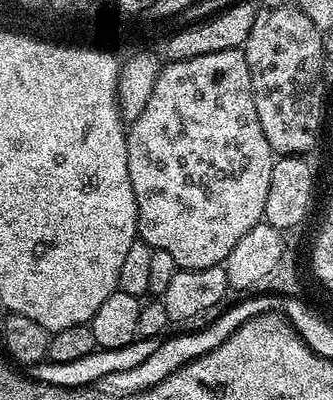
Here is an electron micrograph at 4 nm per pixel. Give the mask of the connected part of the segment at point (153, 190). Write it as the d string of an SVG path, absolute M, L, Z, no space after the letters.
M242 49L226 50L225 52L209 52L209 56L193 56L193 60L181 60L180 62L167 62L162 67L157 76L157 84L153 84L153 96L149 96L149 104L145 104L145 108L141 112L141 116L137 116L137 120L130 123L127 130L127 163L129 164L129 180L133 184L133 196L137 200L137 208L139 209L139 233L138 237L144 242L151 245L152 250L164 250L169 252L169 256L173 256L176 267L185 270L196 270L197 268L209 268L210 266L218 266L226 263L229 252L233 252L233 248L237 245L237 240L241 240L241 236L245 236L245 232L249 232L249 228L253 228L258 222L263 221L263 213L265 212L265 200L269 196L269 180L273 176L273 168L277 161L277 155L272 150L269 140L265 140L265 132L261 132L261 120L257 120L257 104L253 104L253 88L249 80L249 68L247 61L243 55Z

